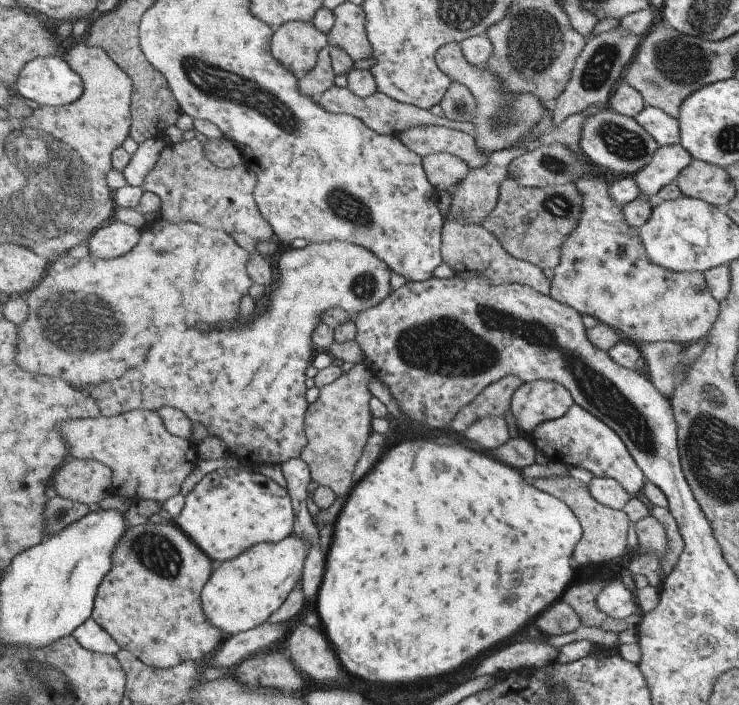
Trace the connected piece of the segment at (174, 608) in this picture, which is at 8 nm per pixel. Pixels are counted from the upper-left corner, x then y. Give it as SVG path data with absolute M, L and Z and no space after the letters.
M147 522L144 525L137 525L129 527L126 532L126 536L120 542L117 547L116 554L114 555L114 568L112 572L104 578L101 583L100 589L96 596L96 604L94 605L94 611L92 617L107 631L122 649L133 650L133 654L140 658L144 663L147 663L150 667L157 667L160 669L166 669L174 667L183 661L195 661L202 663L205 656L209 656L223 640L226 635L222 628L215 626L205 614L204 604L202 603L202 592L205 585L208 584L209 579L213 574L213 562L212 558L196 543L189 535L186 535L183 530L175 522L162 522L151 523Z

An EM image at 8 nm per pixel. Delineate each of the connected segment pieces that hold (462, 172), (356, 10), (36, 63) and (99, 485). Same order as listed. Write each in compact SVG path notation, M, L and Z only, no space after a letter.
M437 153L424 157L424 169L438 191L451 191L468 177L473 168L460 156Z
M345 1L333 11L336 21L327 34L328 42L344 50L353 62L371 58L374 46L368 37L368 18L363 6Z
M49 55L29 61L21 71L16 88L23 98L33 100L41 107L62 107L84 96L84 78L73 70L65 57Z
M71 460L58 470L54 488L66 499L97 504L111 494L113 472L97 460Z

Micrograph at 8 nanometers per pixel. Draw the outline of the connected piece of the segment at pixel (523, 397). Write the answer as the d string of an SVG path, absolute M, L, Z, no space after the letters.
M543 379L517 389L511 411L520 436L527 438L541 423L565 416L575 404L566 386Z

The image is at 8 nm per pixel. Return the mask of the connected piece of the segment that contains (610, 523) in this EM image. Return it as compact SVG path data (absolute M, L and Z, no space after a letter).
M573 477L564 478L540 478L532 481L539 490L551 493L566 502L577 513L584 526L584 537L576 546L574 560L579 567L588 564L609 564L617 558L621 558L627 552L627 532L633 524L629 515L624 510L614 509L600 503L593 495L589 484L585 484Z

